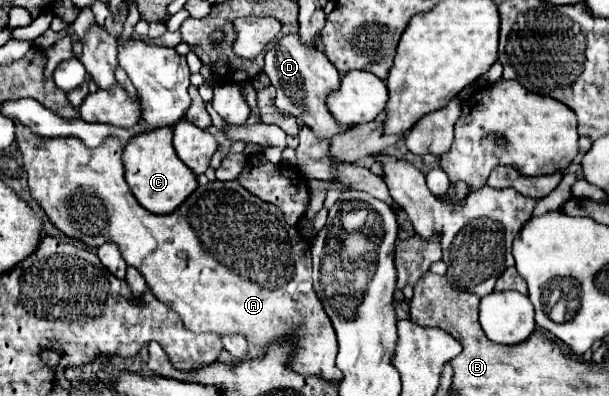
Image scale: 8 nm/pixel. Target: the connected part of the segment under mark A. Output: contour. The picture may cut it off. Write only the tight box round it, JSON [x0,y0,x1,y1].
[16,124,342,380]

